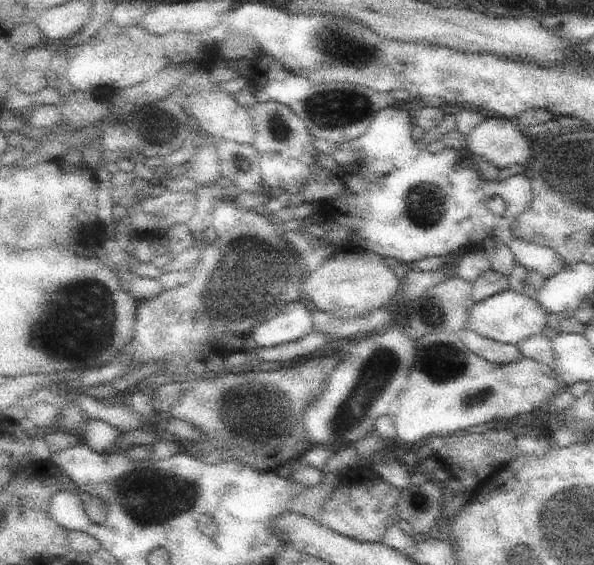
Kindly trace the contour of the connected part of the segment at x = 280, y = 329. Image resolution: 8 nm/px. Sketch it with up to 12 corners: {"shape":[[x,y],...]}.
{"shape":[[301,300],[286,304],[250,334],[252,345],[274,347],[312,330]]}

